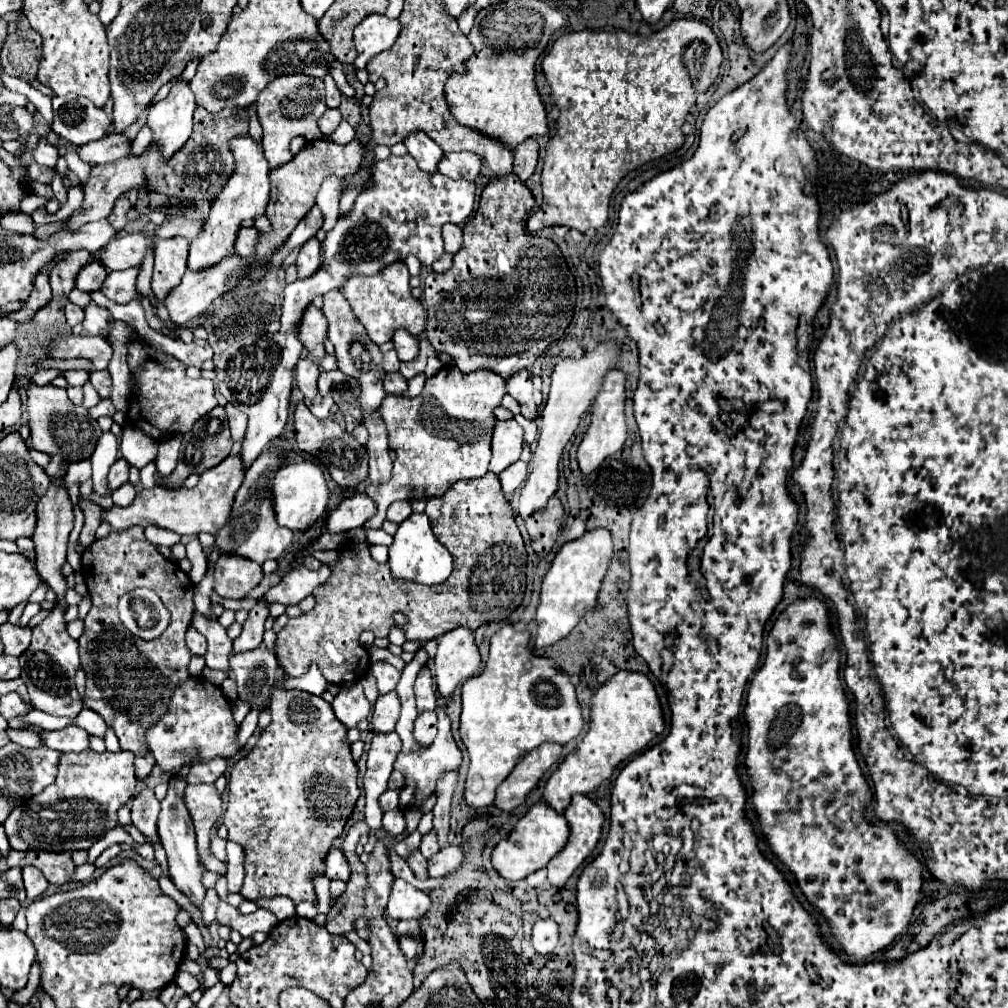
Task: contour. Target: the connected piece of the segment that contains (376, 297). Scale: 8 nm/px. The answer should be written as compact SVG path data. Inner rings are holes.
M395 261L393 265L387 265L377 275L351 275L345 285L341 287L343 297L349 301L357 321L367 329L371 341L375 345L391 341L395 329L407 329L413 335L419 335L425 329L427 313L419 299L411 295L409 287L409 271L403 261Z

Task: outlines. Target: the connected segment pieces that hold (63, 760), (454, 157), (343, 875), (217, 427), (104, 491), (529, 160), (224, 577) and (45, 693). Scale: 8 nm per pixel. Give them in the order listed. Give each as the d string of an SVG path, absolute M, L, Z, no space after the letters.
M85 749L81 753L61 753L57 781L45 787L35 799L19 805L5 821L5 831L15 851L77 851L89 849L95 841L105 837L107 831L119 825L117 811L135 793L137 777L133 773L133 755L95 753Z
M443 153L437 171L449 179L475 181L481 171L481 159L473 153Z
M333 847L333 853L329 853L329 857L325 859L325 865L327 865L325 875L329 879L341 879L345 883L349 881L349 865L347 865L345 855L341 853L341 849Z
M215 407L211 413L207 413L205 417L201 417L201 421L197 421L197 425L193 425L193 429L189 433L183 435L183 443L181 443L181 455L179 455L179 463L177 469L165 477L159 479L159 483L163 487L169 489L181 489L183 481L189 475L201 475L203 471L219 465L223 459L229 457L229 451L233 447L233 439L229 433L229 425L227 425L227 417L225 417L225 409L223 407Z
M107 431L99 437L99 443L91 455L91 463L93 463L93 491L99 495L111 495L109 487L105 485L105 475L109 471L109 467L115 463L117 459L117 451L119 451L119 443L117 437Z
M531 137L529 141L523 141L521 145L517 145L517 149L513 149L513 155L513 173L521 181L527 181L537 167L537 139Z
M219 557L215 563L215 591L221 597L243 599L263 579L263 569L245 557Z
M55 607L47 619L37 625L33 629L33 639L29 649L19 657L21 661L21 679L27 685L29 697L31 697L31 705L39 711L45 711L49 715L57 715L57 717L69 717L75 719L81 709L83 709L83 701L75 689L75 671L79 669L79 649L77 649L77 641L71 639L65 631L65 619L63 619L65 609L63 607Z

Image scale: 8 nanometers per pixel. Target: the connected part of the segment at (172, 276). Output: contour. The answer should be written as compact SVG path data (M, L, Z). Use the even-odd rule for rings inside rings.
M183 237L155 239L155 267L151 291L157 297L157 315L161 321L167 323L171 323L171 319L163 303L169 291L181 283L181 277L187 269L187 251L189 243Z

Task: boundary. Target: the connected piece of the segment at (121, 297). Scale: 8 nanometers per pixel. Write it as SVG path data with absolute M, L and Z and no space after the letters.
M139 267L117 271L117 273L109 273L107 279L103 281L101 291L103 291L103 295L107 295L115 303L127 303L127 299L141 297L141 305L145 307L145 313L149 313L149 311L153 311L149 297L137 293L137 289L135 289L137 275L139 275Z

